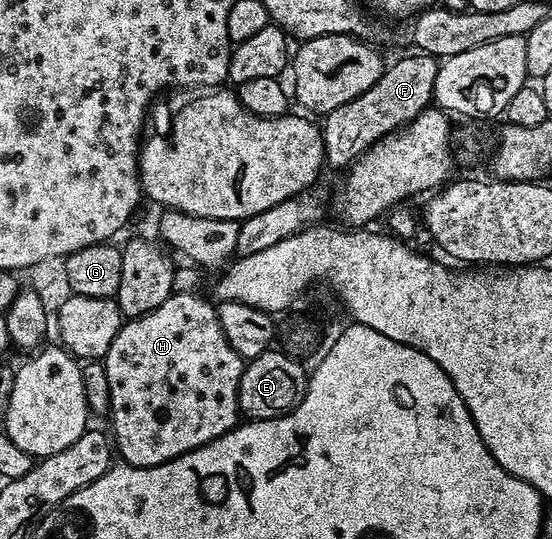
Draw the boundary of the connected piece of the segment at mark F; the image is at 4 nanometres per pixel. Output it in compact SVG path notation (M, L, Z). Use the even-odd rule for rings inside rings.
M428 55L413 56L417 57L401 57L394 65L392 62L379 83L375 83L371 91L363 91L359 99L351 99L351 103L343 103L343 107L335 107L335 111L324 114L325 160L330 166L344 170L365 154L379 138L395 132L415 119L415 115L430 108L439 61Z

